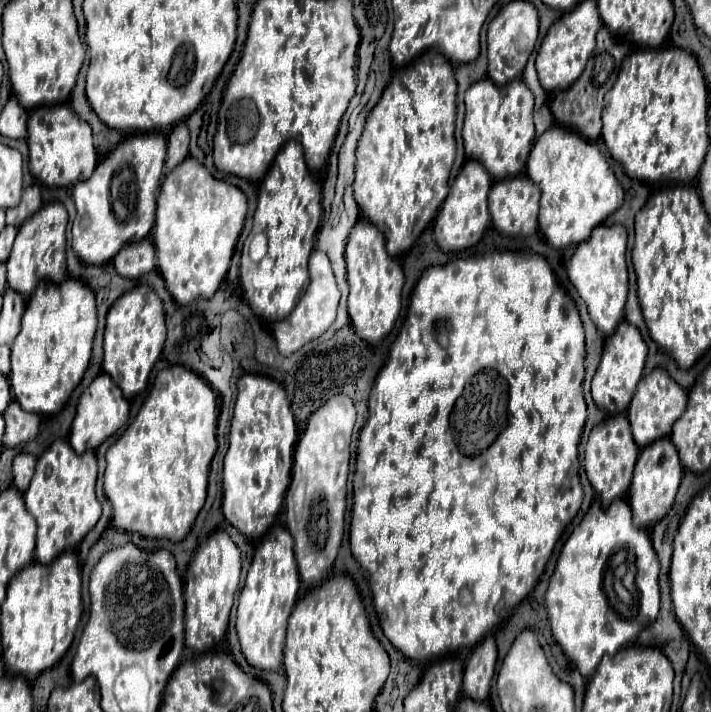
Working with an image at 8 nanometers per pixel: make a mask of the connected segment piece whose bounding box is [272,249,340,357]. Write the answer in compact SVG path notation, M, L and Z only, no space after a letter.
M314 249L310 255L310 261L308 261L308 271L310 271L310 285L304 291L300 303L296 305L296 309L288 317L284 317L282 321L274 321L274 325L272 325L272 335L276 339L280 355L284 355L284 357L296 353L304 343L322 335L330 327L330 323L336 319L340 289L336 285L336 279L332 273L332 263L330 263L328 255Z

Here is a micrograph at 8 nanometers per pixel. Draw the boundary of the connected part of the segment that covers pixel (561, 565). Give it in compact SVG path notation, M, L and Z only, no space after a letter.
M592 501L582 523L562 545L546 591L548 621L556 643L588 679L604 655L616 653L648 627L660 609L660 561L646 529L632 525L628 501L604 507Z

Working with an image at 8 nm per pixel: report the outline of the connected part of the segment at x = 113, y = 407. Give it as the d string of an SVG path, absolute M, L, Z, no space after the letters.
M100 373L88 389L82 393L78 407L76 407L76 417L72 421L72 431L70 431L70 445L76 449L76 453L82 453L86 449L96 449L104 439L108 439L112 433L116 433L128 419L128 401L120 393L120 387L108 377L106 373Z

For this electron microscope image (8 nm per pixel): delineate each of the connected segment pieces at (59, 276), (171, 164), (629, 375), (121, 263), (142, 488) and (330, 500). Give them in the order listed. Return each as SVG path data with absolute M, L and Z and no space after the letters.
M52 201L44 205L38 213L28 217L24 225L18 229L14 249L8 257L8 285L22 293L24 297L30 297L36 283L40 279L48 279L54 283L64 281L66 277L66 223L68 213L60 201Z
M180 121L176 129L168 135L168 159L166 159L166 173L172 171L178 163L182 163L188 157L188 143L190 143L190 133L186 121Z
M622 321L620 329L616 329L616 333L612 333L612 337L606 339L600 365L592 379L592 399L604 413L608 413L608 415L626 413L630 399L634 395L634 389L642 377L646 353L648 353L648 347L646 347L640 331L634 325L630 325L628 321Z
M150 239L136 241L128 249L120 249L114 257L114 267L122 277L138 279L140 275L156 269L156 251Z
M174 365L156 373L146 403L140 407L128 429L106 451L104 493L114 509L112 523L118 529L140 533L148 539L170 539L174 543L182 541L188 535L206 499L210 461L216 451L216 421L216 395L200 375L186 369L184 365Z
M336 395L310 415L294 447L292 479L286 491L286 525L294 537L300 577L308 587L318 585L328 575L342 543L350 435L354 421L356 409L352 399Z

